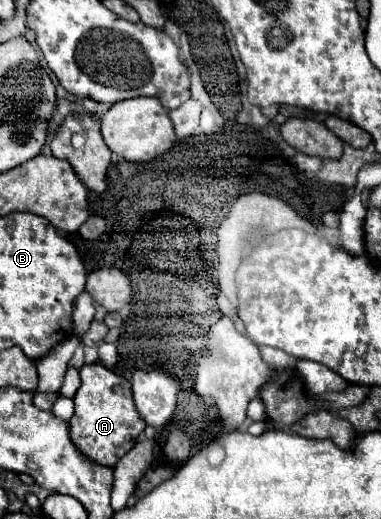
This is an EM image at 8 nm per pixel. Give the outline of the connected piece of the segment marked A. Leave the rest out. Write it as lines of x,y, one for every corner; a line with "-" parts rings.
85,364
81,368
81,388
75,394
75,414
71,416
71,438
73,444
89,458
97,460
101,466
115,466
121,456
125,456
137,436
145,430
145,422
135,410
131,384
127,378
107,370
103,364

